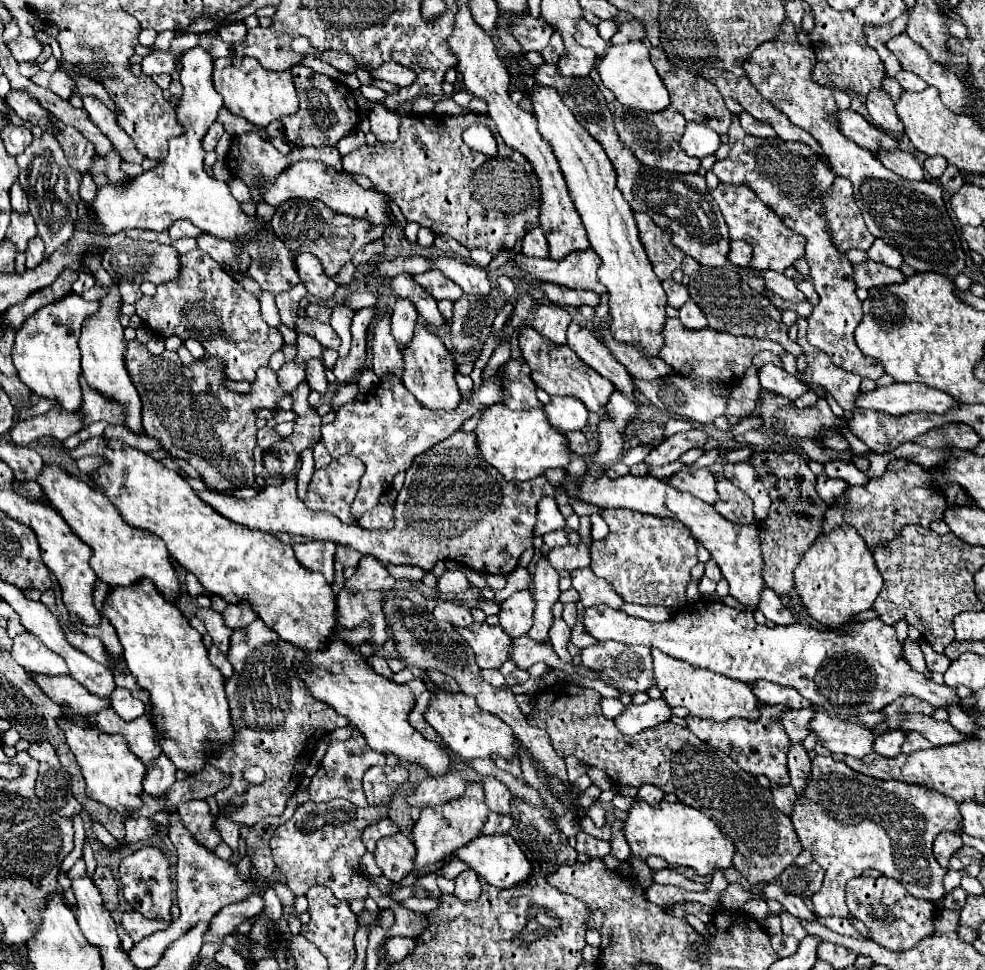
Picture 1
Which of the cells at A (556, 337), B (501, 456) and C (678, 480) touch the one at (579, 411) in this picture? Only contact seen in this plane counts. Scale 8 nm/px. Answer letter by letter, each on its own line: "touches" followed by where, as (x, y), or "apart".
A: apart
B: touches (548, 420)
C: apart

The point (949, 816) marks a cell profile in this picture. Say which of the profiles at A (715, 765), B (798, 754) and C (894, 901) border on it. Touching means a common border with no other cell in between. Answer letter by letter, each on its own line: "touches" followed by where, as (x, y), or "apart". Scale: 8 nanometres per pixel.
A: touches (795, 832)
B: touches (807, 777)
C: touches (907, 890)

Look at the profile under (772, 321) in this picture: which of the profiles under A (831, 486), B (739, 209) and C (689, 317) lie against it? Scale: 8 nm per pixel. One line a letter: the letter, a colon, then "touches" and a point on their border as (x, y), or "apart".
A: apart
B: touches (750, 285)
C: touches (700, 310)

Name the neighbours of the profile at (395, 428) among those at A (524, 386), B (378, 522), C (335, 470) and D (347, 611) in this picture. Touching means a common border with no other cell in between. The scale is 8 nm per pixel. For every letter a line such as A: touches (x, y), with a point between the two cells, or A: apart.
A: touches (504, 385)
B: touches (366, 511)
C: touches (359, 480)
D: apart

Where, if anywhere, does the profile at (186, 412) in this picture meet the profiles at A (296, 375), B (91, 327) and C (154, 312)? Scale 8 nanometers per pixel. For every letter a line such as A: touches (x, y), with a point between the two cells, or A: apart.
A: touches (279, 384)
B: touches (135, 387)
C: touches (222, 363)

